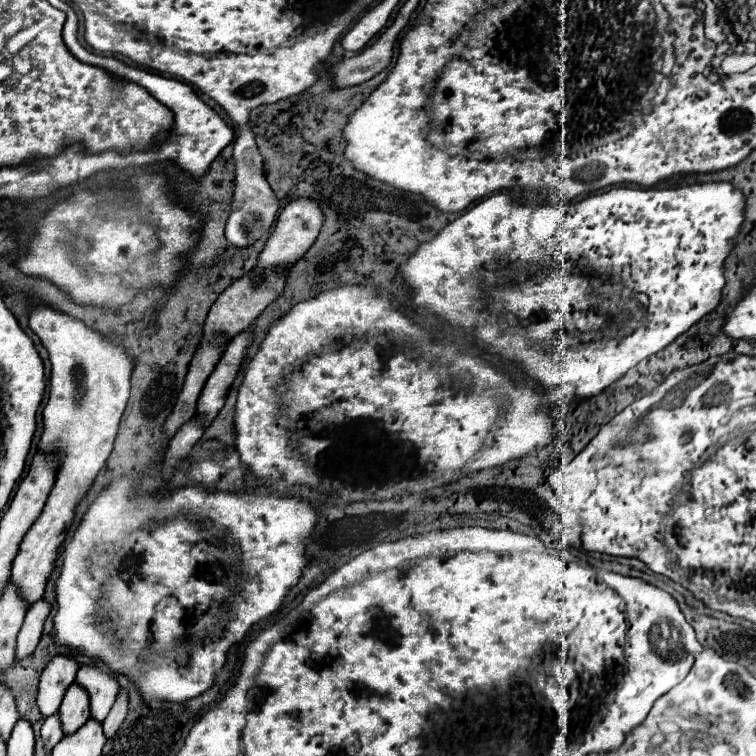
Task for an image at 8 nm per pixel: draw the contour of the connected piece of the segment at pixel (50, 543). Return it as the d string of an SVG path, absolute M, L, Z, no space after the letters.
M34 308L30 316L30 328L38 334L42 344L46 346L52 362L52 378L50 378L50 398L42 412L44 416L44 430L38 442L38 450L60 456L60 470L56 472L56 482L52 486L52 492L44 504L42 514L32 524L32 528L26 532L24 540L20 542L18 554L12 562L12 584L18 588L22 600L26 606L32 606L38 602L44 594L46 580L54 568L54 560L58 556L58 548L66 536L66 528L70 526L74 518L74 506L84 498L86 490L92 486L96 474L104 466L106 458L112 452L112 444L116 438L116 430L122 418L122 412L126 408L128 396L130 396L130 374L132 374L132 358L124 354L122 346L112 344L102 334L90 330L84 322L66 316L62 312L56 312L52 308Z

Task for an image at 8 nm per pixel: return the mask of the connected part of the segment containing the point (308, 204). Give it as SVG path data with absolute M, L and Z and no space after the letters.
M296 198L296 200L288 202L276 220L274 232L264 246L256 268L260 268L260 264L294 264L294 262L298 262L308 252L308 248L314 244L314 240L318 238L322 224L324 224L324 212L316 200Z

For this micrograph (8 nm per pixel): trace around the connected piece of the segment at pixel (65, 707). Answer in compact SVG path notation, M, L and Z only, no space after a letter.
M76 684L68 688L58 716L60 716L64 736L74 734L88 722L88 696L84 696L82 688L76 688Z

